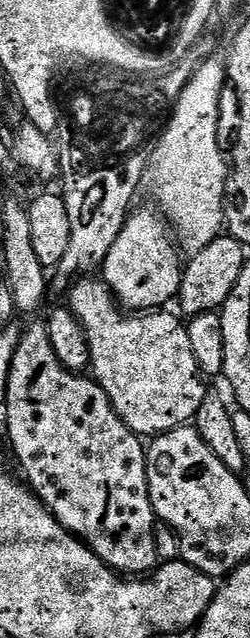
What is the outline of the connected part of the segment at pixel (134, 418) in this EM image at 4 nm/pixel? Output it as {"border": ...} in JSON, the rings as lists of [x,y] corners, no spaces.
{"border":[[[87,276],[74,283],[68,295],[68,308],[80,320],[90,349],[89,369],[98,387],[108,396],[112,408],[124,420],[130,431],[139,436],[167,434],[178,426],[193,423],[200,412],[200,404],[208,396],[204,375],[196,364],[192,340],[188,340],[187,323],[177,313],[142,312],[131,316],[118,305],[114,293],[101,277]]]}

